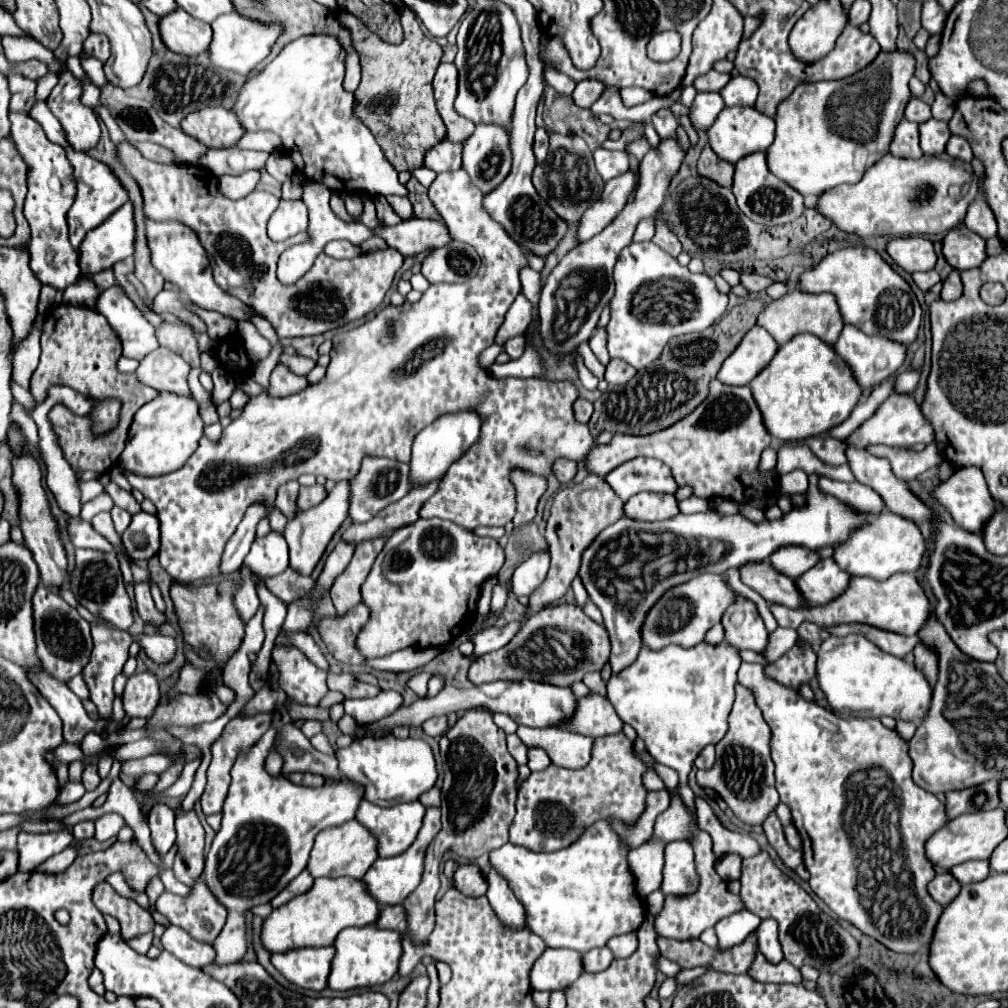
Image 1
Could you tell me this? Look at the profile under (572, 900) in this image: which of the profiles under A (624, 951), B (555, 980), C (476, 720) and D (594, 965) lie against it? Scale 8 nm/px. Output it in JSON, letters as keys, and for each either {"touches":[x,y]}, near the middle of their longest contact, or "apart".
{"A":{"touches":[619,934]},"B":{"touches":[565,947]},"C":{"touches":[498,847]},"D":{"touches":[593,948]}}

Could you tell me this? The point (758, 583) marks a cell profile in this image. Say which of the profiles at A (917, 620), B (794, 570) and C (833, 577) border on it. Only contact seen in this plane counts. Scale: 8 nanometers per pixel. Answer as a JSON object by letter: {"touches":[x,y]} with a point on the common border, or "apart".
{"A":{"touches":[786,605]},"B":{"touches":[779,570]},"C":{"touches":[798,592]}}

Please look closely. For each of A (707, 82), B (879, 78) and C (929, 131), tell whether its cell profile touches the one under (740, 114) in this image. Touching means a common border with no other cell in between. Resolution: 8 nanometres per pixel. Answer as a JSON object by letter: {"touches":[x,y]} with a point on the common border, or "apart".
{"A":"apart","B":{"touches":[774,133]},"C":"apart"}

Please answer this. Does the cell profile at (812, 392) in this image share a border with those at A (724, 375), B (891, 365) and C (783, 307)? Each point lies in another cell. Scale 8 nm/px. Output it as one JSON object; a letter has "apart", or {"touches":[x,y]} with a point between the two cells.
{"A":{"touches":[765,366]},"B":{"touches":[849,368]},"C":{"touches":[808,333]}}

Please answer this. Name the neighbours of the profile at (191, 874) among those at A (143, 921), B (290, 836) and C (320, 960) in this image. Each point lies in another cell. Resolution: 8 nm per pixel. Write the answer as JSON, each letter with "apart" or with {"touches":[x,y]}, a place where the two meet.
{"A":"apart","B":{"touches":[204,866]},"C":"apart"}

